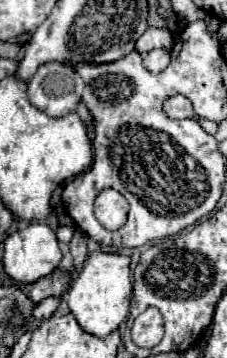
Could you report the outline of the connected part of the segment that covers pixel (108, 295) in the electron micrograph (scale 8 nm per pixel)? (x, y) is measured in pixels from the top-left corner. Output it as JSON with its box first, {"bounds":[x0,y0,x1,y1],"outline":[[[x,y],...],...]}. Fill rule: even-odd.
{"bounds":[66,253,132,337],"outline":[[[92,253],[84,269],[80,271],[78,279],[72,283],[66,303],[72,315],[76,317],[78,325],[86,333],[94,337],[106,337],[124,323],[130,307],[130,295],[132,295],[130,257],[116,253]]]}

